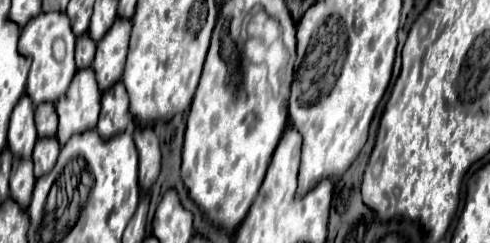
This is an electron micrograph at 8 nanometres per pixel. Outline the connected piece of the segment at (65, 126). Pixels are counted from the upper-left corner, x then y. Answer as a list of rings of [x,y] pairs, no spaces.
[[[89,67],[89,71],[77,71],[69,91],[55,103],[59,115],[57,139],[61,145],[65,145],[71,135],[83,133],[97,125],[99,99],[101,91],[93,79],[93,69]]]

